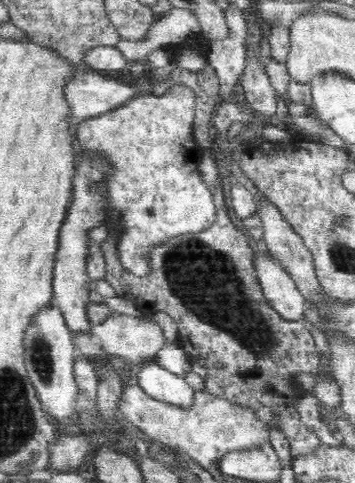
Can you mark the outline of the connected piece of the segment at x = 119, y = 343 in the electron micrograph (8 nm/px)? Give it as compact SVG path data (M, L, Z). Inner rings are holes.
M112 313L99 324L92 325L88 331L96 336L104 353L108 354L119 365L136 365L147 358L154 358L158 350L166 343L158 325L146 320L145 316L137 317Z

